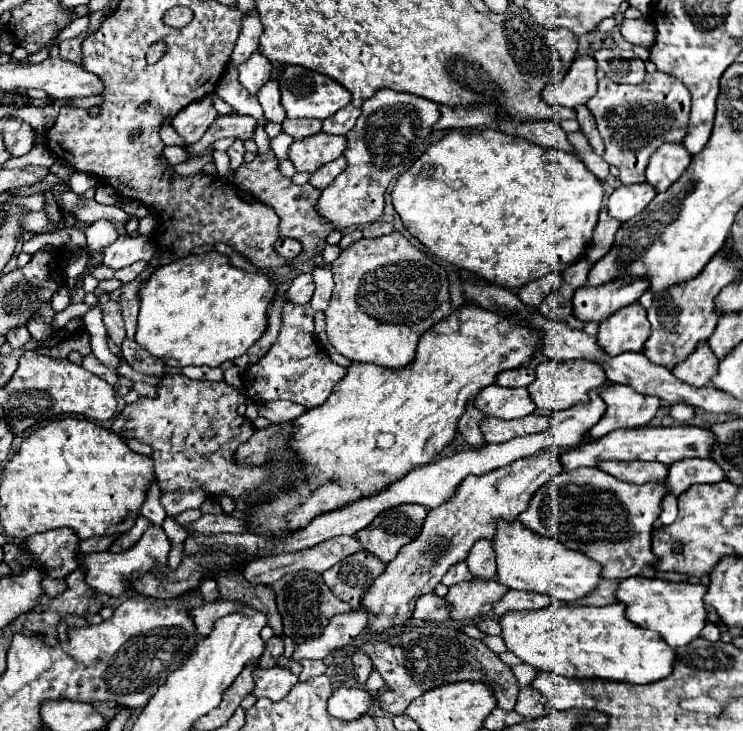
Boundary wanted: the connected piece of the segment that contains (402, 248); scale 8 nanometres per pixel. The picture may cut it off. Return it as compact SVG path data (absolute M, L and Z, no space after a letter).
M401 233L379 239L361 239L339 253L331 263L335 289L325 313L331 345L351 361L375 363L387 369L403 369L415 359L419 337L451 313L449 279L443 267L413 247Z

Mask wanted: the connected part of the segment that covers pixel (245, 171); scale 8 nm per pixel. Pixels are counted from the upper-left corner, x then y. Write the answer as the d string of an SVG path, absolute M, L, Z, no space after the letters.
M267 151L263 155L257 155L255 161L241 165L233 173L233 179L241 191L247 191L255 199L261 199L261 203L273 207L273 211L279 215L279 233L293 235L295 239L299 239L303 245L303 253L297 259L307 261L307 257L323 253L323 247L325 247L327 225L323 225L323 221L319 221L319 215L315 215L315 205L317 205L321 191L309 183L305 183L305 185L291 183L287 177L283 177L279 173L277 165L279 165L279 161L275 159L275 153Z

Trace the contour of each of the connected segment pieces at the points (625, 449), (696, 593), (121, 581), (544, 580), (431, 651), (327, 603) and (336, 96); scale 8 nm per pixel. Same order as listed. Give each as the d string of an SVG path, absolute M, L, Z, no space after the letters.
M679 425L679 427L639 427L639 429L617 429L615 433L609 433L607 437L601 437L599 441L593 441L593 443L581 445L579 449L573 449L573 451L567 451L567 453L563 453L561 461L563 461L563 467L565 467L565 469L577 469L579 465L583 465L583 467L595 467L599 461L635 461L635 459L641 459L641 461L659 461L659 463L671 465L671 463L675 463L675 461L693 459L693 457L699 457L699 459L709 459L709 457L711 457L713 443L715 443L715 435L713 435L709 429L695 427L695 425Z
M627 577L619 583L615 591L615 599L625 605L625 617L639 627L653 629L661 633L661 637L671 647L683 647L699 637L705 627L707 611L703 603L707 587L691 585L691 583L671 583L663 579L647 579L647 577Z
M153 483L153 487L149 489L149 497L141 509L141 515L149 521L147 531L141 535L141 539L137 541L135 547L121 551L121 553L111 553L111 551L103 551L103 553L89 553L89 555L79 555L77 561L85 571L85 583L95 589L97 593L107 593L109 597L119 597L121 593L127 591L127 579L137 579L141 575L145 575L147 571L151 571L155 567L155 561L159 561L161 565L167 563L167 553L171 549L167 535L163 533L163 519L167 517L163 507L161 507L161 489L157 487L157 483Z
M497 521L493 549L497 555L497 581L509 589L545 593L557 601L571 603L591 593L601 579L599 565L595 565L595 561L583 557L583 553L563 547L551 537L543 537L531 529L525 529L521 521Z
M443 625L415 627L397 637L389 637L377 643L365 643L361 651L365 651L371 657L373 667L385 679L389 691L379 691L379 703L385 711L393 715L405 713L405 709L415 697L433 687L475 679L483 679L487 681L487 685L493 687L499 707L511 711L517 703L519 685L513 671L489 647L485 647L483 641L471 639L463 631L457 631L453 627Z
M299 571L299 573L289 573L287 577L279 579L273 585L273 591L277 595L277 607L283 617L283 633L289 635L297 645L309 639L315 639L323 633L327 627L329 619L337 613L349 613L351 605L343 603L337 599L325 585L319 573L313 571Z
M295 65L285 67L279 79L279 87L281 87L281 105L287 111L287 117L295 117L295 119L309 117L323 121L351 103L351 95L347 93L347 89L343 89L343 85L305 67L295 67Z

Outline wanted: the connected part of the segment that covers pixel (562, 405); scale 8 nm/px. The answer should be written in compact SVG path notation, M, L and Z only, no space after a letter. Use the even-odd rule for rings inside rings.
M569 359L569 361L559 361L559 363L557 361L543 361L535 371L537 371L537 377L527 389L529 389L535 405L539 409L549 411L549 413L565 411L573 405L587 403L589 391L601 387L607 381L603 367L599 363L587 361L587 359Z

